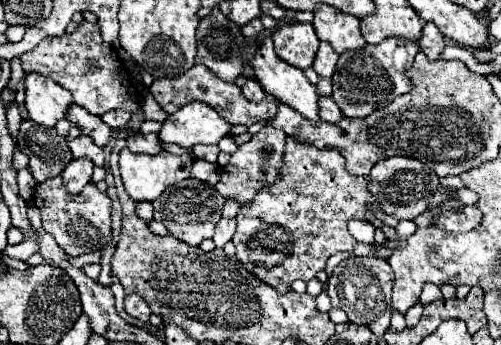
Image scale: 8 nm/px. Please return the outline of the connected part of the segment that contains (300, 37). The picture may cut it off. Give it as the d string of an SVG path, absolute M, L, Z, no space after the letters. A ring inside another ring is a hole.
M290 23L272 33L276 55L298 69L308 69L318 51L318 37L312 23Z

